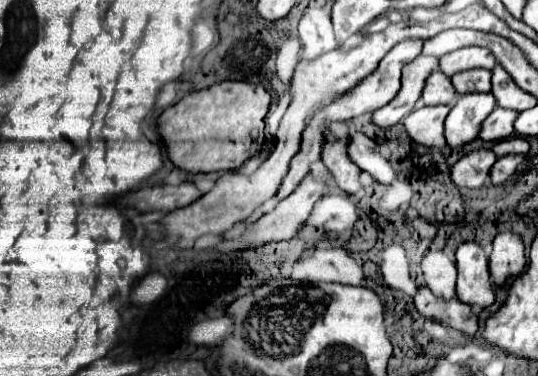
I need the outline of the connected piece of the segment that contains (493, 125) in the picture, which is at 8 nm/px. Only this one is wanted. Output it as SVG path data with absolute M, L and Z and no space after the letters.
M494 108L494 112L482 122L480 130L480 140L494 144L500 142L508 136L514 134L514 120L518 118L516 110L504 110L504 108Z

